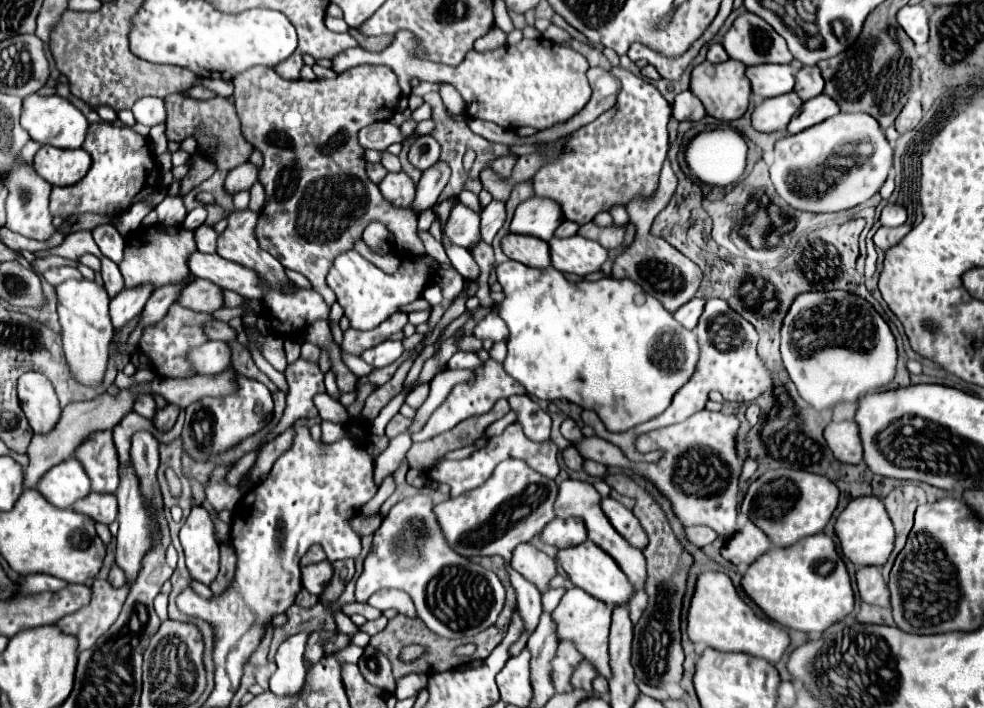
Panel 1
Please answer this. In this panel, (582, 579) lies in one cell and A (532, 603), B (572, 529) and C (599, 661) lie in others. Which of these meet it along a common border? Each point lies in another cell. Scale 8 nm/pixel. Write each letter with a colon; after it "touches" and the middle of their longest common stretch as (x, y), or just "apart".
A: apart
B: touches (573, 545)
C: touches (593, 596)

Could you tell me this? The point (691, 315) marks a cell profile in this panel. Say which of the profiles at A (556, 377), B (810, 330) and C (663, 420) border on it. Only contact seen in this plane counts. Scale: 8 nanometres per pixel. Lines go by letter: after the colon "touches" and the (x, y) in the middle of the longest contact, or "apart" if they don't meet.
A: touches (681, 323)
B: apart
C: touches (700, 315)

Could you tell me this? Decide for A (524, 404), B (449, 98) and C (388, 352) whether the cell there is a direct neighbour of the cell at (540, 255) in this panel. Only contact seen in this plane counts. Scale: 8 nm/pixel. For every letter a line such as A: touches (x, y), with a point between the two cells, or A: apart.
A: apart
B: apart
C: apart

